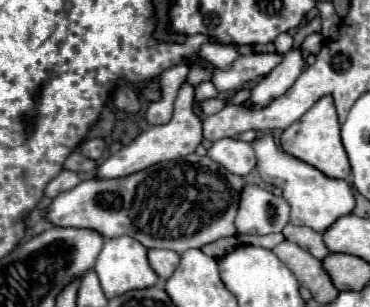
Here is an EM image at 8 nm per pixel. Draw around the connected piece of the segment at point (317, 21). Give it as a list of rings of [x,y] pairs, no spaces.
[[[315,17],[315,19],[311,19],[311,21],[309,21],[305,27],[301,27],[301,29],[295,33],[295,47],[301,47],[303,39],[305,39],[307,35],[315,33],[315,31],[321,31],[321,17]]]

